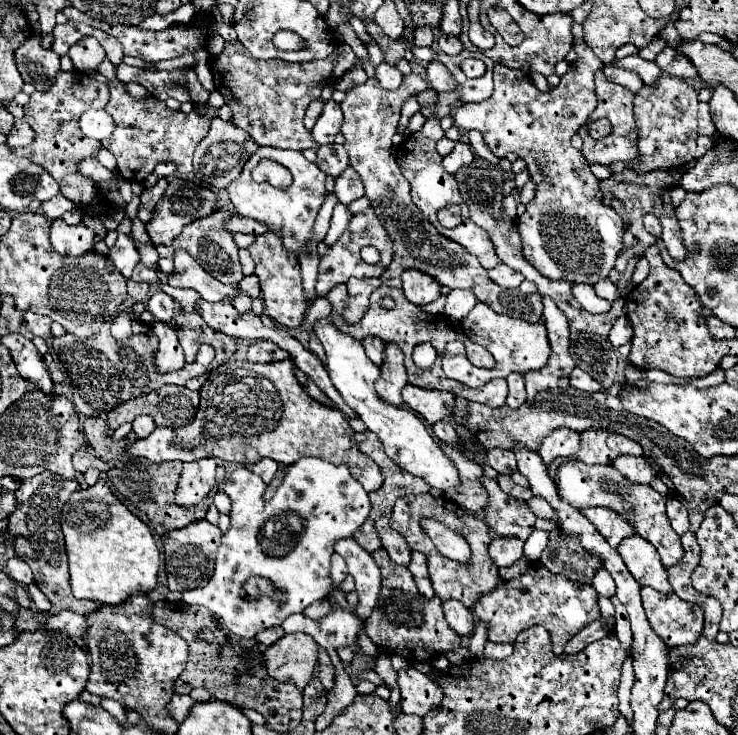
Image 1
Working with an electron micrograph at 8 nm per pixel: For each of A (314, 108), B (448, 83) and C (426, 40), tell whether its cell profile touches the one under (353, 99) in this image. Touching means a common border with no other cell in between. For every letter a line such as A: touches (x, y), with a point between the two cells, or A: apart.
A: apart
B: touches (426, 80)
C: apart

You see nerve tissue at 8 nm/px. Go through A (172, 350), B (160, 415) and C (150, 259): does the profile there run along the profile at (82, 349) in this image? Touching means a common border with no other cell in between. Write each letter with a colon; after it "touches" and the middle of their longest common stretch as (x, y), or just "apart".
A: touches (155, 353)
B: touches (143, 395)
C: apart

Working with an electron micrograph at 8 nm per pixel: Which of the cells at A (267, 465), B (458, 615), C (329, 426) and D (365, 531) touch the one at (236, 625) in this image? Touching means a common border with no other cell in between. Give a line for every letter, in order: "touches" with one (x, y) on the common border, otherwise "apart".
A: touches (250, 470)
B: apart
C: touches (335, 464)
D: touches (360, 526)

